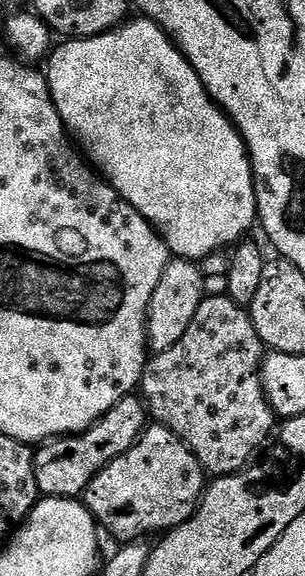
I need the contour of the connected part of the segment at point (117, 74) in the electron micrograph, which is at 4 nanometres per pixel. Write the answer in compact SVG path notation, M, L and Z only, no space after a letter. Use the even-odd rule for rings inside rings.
M144 16L135 18L107 34L100 34L94 38L71 38L62 41L60 43L62 46L54 45L47 58L49 91L65 129L68 130L70 139L79 147L80 153L84 155L89 165L115 188L115 192L119 192L122 200L131 204L131 208L135 208L135 212L139 212L143 220L153 225L153 230L165 241L170 255L202 260L201 258L207 257L208 254L215 253L220 246L229 248L242 241L248 235L245 233L258 221L253 164L249 161L249 152L245 149L245 142L241 139L237 127L229 121L224 110L206 92L205 85L199 80L195 68L191 68L191 64L181 55L181 49L165 35L165 31L156 22Z

